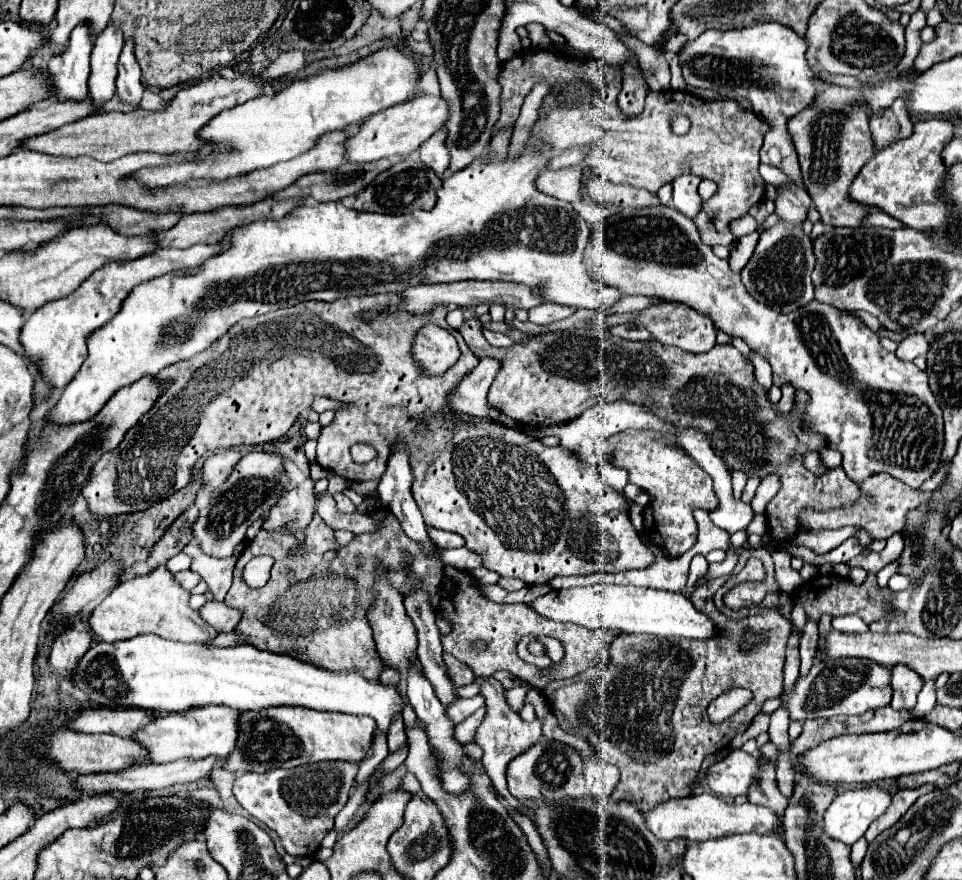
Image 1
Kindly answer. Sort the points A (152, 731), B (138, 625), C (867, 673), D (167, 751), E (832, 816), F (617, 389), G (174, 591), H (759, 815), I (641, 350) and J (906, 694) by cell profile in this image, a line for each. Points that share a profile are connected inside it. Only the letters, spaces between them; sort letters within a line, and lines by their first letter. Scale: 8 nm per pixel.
A D
B G
C
E
F I
H
J

